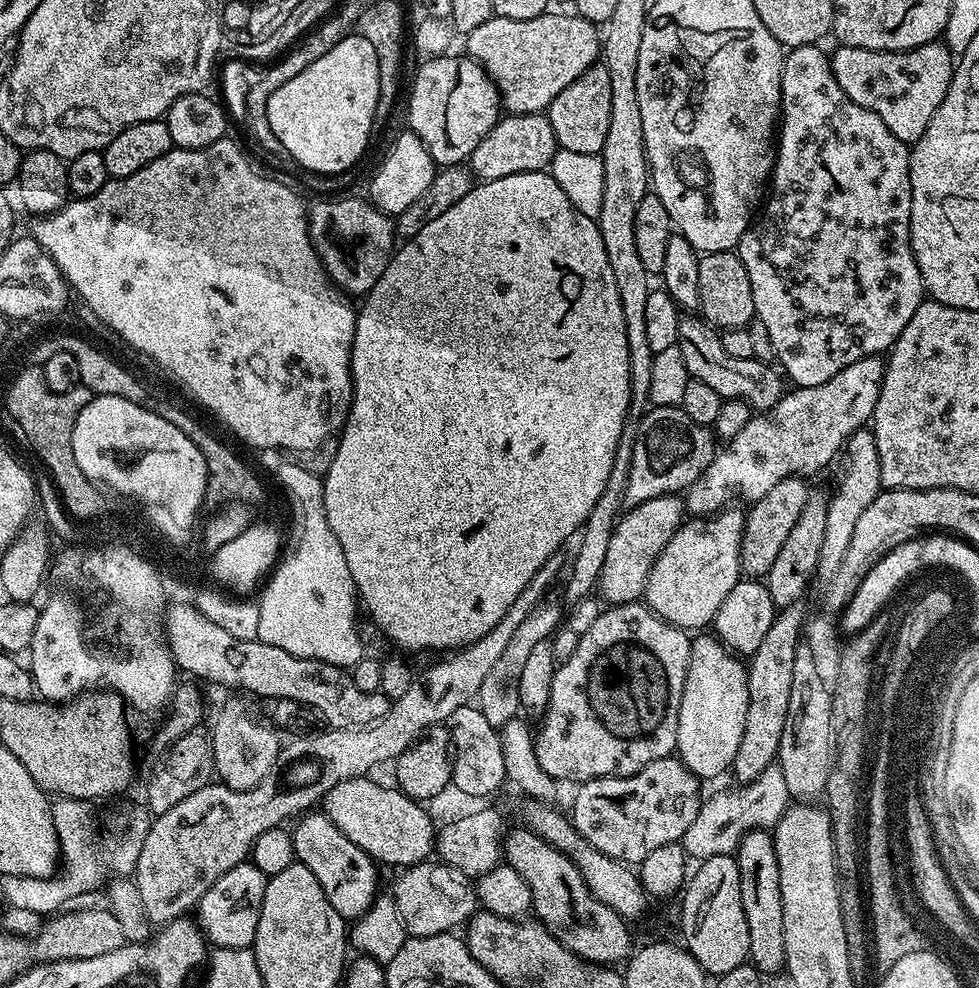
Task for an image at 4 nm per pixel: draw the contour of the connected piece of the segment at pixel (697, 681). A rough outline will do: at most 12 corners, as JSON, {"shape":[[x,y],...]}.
{"shape":[[715,635],[692,640],[676,752],[727,773],[746,730],[748,670]]}

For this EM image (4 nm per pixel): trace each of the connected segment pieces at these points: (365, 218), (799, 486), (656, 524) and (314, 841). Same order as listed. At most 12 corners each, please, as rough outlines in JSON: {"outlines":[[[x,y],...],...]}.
{"outlines":[[[320,200],[308,233],[328,277],[357,298],[394,255],[389,213]],[[791,476],[746,512],[740,566],[767,577],[802,506],[807,479]],[[676,494],[617,519],[600,571],[609,605],[637,603],[685,519]],[[323,811],[291,829],[296,860],[346,922],[378,897],[377,861]]]}

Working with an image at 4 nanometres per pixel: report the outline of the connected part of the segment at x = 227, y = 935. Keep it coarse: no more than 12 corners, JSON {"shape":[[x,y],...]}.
{"shape":[[226,870],[198,905],[207,943],[251,948],[268,877]]}

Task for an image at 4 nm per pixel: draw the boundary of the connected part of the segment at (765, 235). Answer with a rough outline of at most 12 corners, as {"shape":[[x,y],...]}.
{"shape":[[785,55],[738,255],[797,388],[925,299],[910,148]]}

